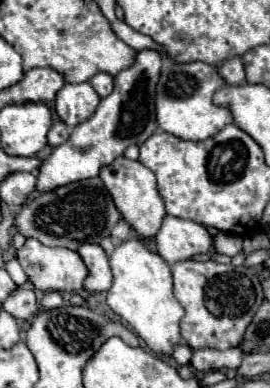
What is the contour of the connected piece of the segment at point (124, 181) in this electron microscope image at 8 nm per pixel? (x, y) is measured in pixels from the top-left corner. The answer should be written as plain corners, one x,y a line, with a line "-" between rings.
125,155
117,157
111,165
105,165
99,173
103,185
109,189
119,213
123,219
141,235
141,237
151,237
157,233
161,227
161,221
165,217
165,205
161,201
161,195
157,191
157,181
153,177
151,169
145,169
139,161
131,161

